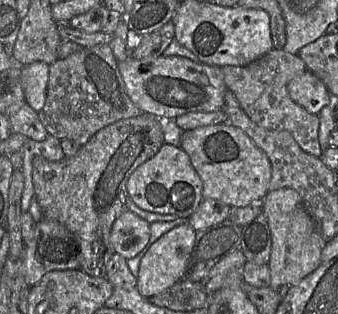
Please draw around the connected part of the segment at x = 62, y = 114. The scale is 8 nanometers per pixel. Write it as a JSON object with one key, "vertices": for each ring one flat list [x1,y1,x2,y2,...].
{"vertices":[[110,44,82,47,50,64,47,97,39,118,49,135,86,144,100,129,116,121,139,116,142,111,127,94]]}

